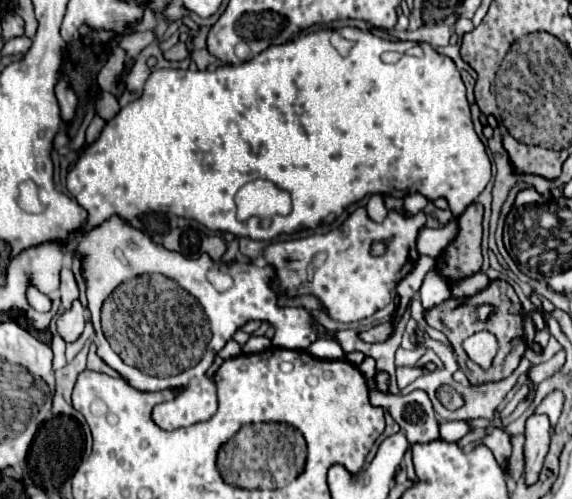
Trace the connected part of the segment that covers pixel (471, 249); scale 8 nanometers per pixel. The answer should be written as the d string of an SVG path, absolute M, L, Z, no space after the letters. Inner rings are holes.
M472 204L458 218L460 232L456 240L438 258L438 270L448 282L456 282L480 270L482 252L482 204Z

